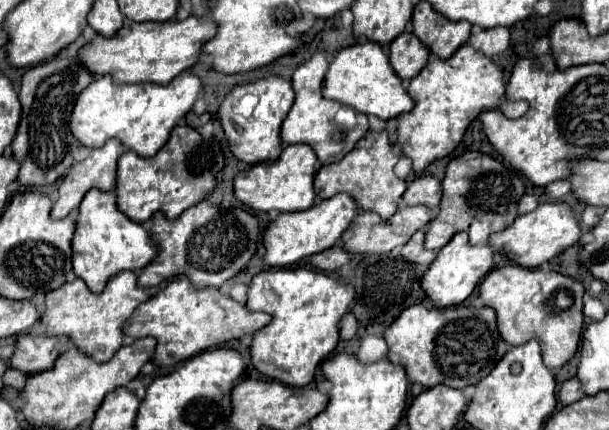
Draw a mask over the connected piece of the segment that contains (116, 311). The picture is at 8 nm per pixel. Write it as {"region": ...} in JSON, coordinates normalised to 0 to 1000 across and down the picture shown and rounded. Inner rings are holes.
{"region":[[[204,630],[184,644],[167,681],[151,681],[135,649],[122,649],[118,658],[105,658],[102,672],[76,681],[76,714],[69,728],[72,774],[85,784],[108,779],[128,807],[128,816],[167,844],[177,840],[187,826],[187,816],[194,816],[194,807],[200,807],[200,756],[220,728],[220,719],[240,695],[243,681],[240,672],[223,663],[223,640],[217,630]]]}

